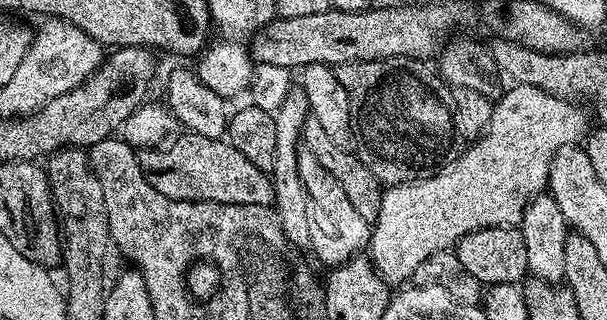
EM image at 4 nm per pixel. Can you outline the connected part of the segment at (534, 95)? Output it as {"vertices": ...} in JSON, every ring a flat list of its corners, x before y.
{"vertices":[[522,82,510,87,505,95,502,93,493,102,491,120,484,134,470,141,466,145,469,147,457,159,454,157,446,161,430,178,390,186,382,193,377,221,371,226,367,254,385,282,408,283,415,268,419,268,419,264,423,264,427,256,444,250,452,251,457,241,471,232,479,232,488,226,511,226,520,223,525,207,549,185,549,169,554,154,560,152,564,146,577,146,586,137,590,129,589,118,573,103,576,101,565,96,548,94,545,90]]}

